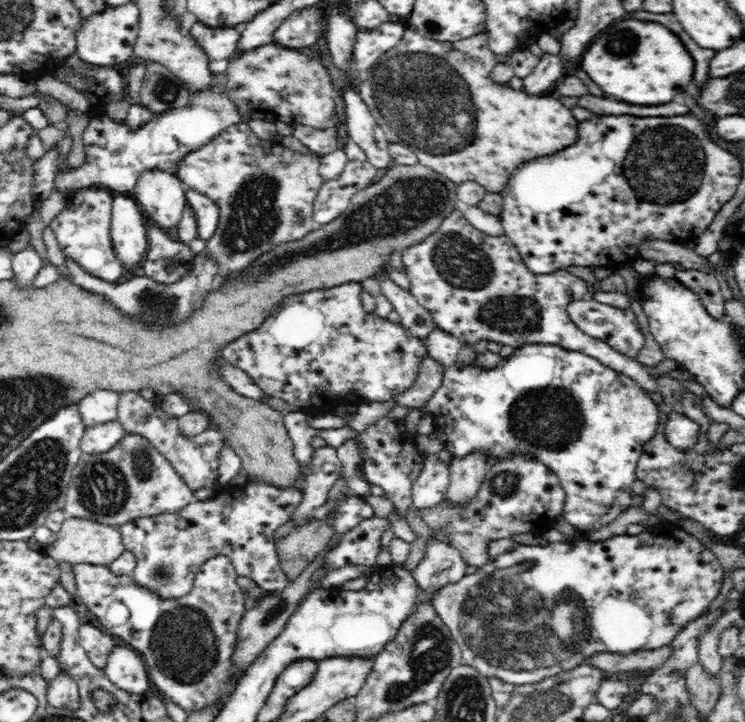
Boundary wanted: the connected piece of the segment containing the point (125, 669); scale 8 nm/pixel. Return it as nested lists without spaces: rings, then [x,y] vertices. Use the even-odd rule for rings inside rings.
[[[114,648],[104,670],[111,682],[125,692],[146,695],[152,688],[143,659],[131,648]]]

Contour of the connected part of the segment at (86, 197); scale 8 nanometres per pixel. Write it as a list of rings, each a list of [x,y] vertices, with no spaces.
[[[102,186],[80,188],[70,195],[64,210],[51,223],[64,254],[78,262],[88,273],[111,283],[120,282],[133,274],[133,269],[128,270],[117,258],[110,235],[111,211],[116,196],[116,193]]]

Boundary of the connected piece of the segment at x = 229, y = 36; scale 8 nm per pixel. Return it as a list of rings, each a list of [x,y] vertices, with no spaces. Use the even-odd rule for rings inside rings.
[[[196,22],[191,30],[191,36],[197,47],[206,55],[207,61],[218,62],[233,56],[236,43],[240,36],[240,27],[237,28],[208,28]]]

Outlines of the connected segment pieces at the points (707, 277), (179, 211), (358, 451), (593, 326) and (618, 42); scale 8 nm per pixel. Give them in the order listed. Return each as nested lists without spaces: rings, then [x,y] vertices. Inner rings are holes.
[[[684,268],[683,270],[678,270],[674,278],[699,295],[700,302],[713,318],[724,321],[725,299],[714,273],[700,271],[700,269]]]
[[[158,169],[145,171],[132,192],[143,213],[158,228],[172,230],[179,226],[187,203],[186,188],[179,178]]]
[[[349,438],[335,449],[341,465],[341,478],[346,483],[349,494],[360,499],[370,496],[370,483],[363,471],[364,448],[360,440]]]
[[[578,297],[567,306],[567,312],[568,316],[571,316],[572,323],[576,324],[576,327],[584,334],[608,343],[608,346],[619,351],[620,354],[636,359],[638,352],[644,348],[644,334],[642,334],[636,316],[628,308],[615,308],[587,297]]]
[[[626,20],[616,22],[606,32],[602,32],[596,42],[582,54],[582,68],[590,74],[590,78],[600,84],[608,94],[620,96],[624,102],[630,104],[666,104],[672,102],[672,98],[678,92],[684,92],[688,84],[692,82],[694,72],[694,60],[686,46],[678,40],[674,32],[670,32],[666,26],[656,22],[638,22],[638,20]]]

